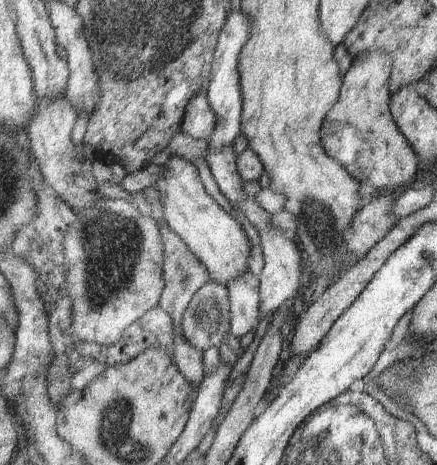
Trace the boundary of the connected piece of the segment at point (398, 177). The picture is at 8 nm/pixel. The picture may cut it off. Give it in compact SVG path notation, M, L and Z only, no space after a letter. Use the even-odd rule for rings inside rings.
M381 50L368 52L359 60L352 62L345 75L345 84L341 88L341 100L337 108L329 112L325 118L321 138L327 150L337 150L337 160L345 164L347 172L375 186L379 194L395 193L412 186L417 186L417 166L419 158L415 149L399 132L391 106L392 92L390 81L393 73L393 58ZM347 124L363 124L363 134L357 134L355 126ZM351 156L351 166L349 166Z

